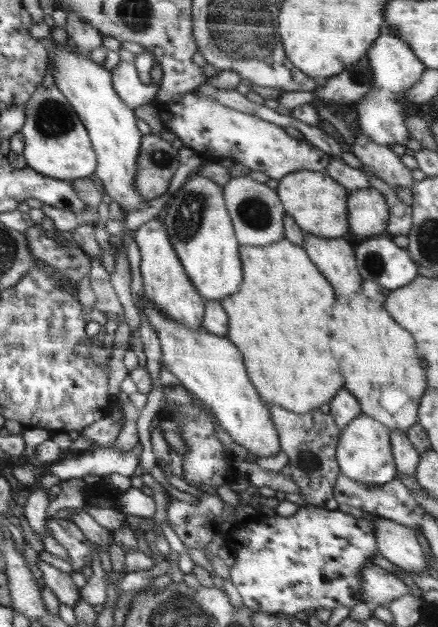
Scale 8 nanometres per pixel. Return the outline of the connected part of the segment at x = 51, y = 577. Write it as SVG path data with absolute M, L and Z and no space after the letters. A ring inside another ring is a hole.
M41 558L36 565L42 571L45 587L50 588L62 604L74 609L74 605L78 603L81 594L79 593L80 589L72 582L70 574L44 562Z

